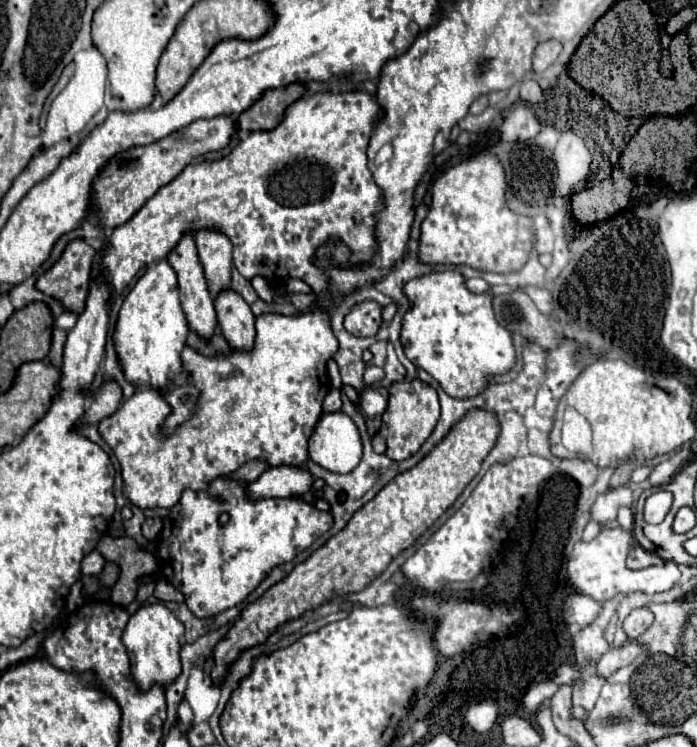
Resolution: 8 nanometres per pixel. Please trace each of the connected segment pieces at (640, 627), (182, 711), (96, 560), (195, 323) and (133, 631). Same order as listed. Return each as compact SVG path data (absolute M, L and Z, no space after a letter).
M648 607L634 609L624 621L624 631L630 639L636 639L652 625L652 621L654 621L654 613Z
M182 699L180 705L178 705L178 719L184 727L190 727L190 723L192 723L192 709L190 709L186 699Z
M94 549L82 559L82 575L98 575L104 569L104 557Z
M186 231L182 235L182 239L178 241L178 245L174 247L174 251L168 253L168 263L172 265L172 269L178 275L178 285L180 285L180 303L184 307L188 325L192 331L196 331L198 335L210 337L214 333L216 327L216 313L214 313L214 301L212 301L212 293L208 291L208 281L204 279L204 269L202 263L198 259L198 251L196 251L196 241L194 235L190 231Z
M150 603L140 607L128 621L122 643L128 649L132 661L132 677L140 689L150 689L154 683L168 685L176 675L180 675L180 639L184 633L184 623L164 605L164 603Z

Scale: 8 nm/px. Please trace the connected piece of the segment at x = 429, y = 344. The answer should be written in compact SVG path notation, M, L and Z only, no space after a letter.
M456 269L410 279L404 285L404 295L412 303L400 329L404 353L416 367L428 371L448 395L472 397L484 389L488 375L506 373L514 365L512 333L496 323L492 295L470 293L466 279Z

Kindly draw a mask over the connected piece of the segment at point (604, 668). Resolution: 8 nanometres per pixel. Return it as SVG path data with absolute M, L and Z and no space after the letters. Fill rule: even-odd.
M632 641L628 645L622 645L622 647L614 647L610 651L606 651L602 655L602 659L598 661L596 665L596 671L598 675L602 677L610 677L614 671L618 671L620 667L624 665L630 665L636 661L636 657L644 655L644 643L638 643L638 641Z

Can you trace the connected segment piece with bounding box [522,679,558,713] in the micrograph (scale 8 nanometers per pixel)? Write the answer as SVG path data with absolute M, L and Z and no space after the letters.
M550 679L531 685L522 698L524 709L529 713L537 711L541 703L551 698L557 689L558 685Z

